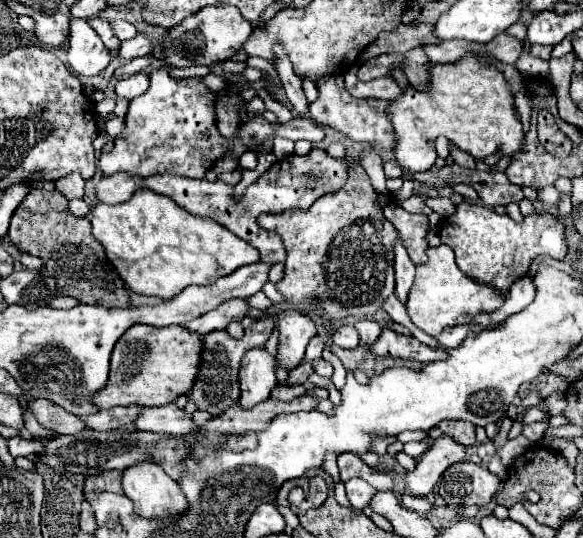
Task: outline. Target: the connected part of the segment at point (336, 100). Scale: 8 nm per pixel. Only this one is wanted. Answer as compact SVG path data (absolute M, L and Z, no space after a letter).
M323 76L317 82L317 90L319 90L319 96L309 106L309 114L311 114L313 122L323 124L323 126L331 126L331 128L343 132L353 142L365 144L369 148L377 148L377 150L393 150L395 148L397 140L395 140L393 124L387 114L389 100L353 98L343 86L343 76Z

